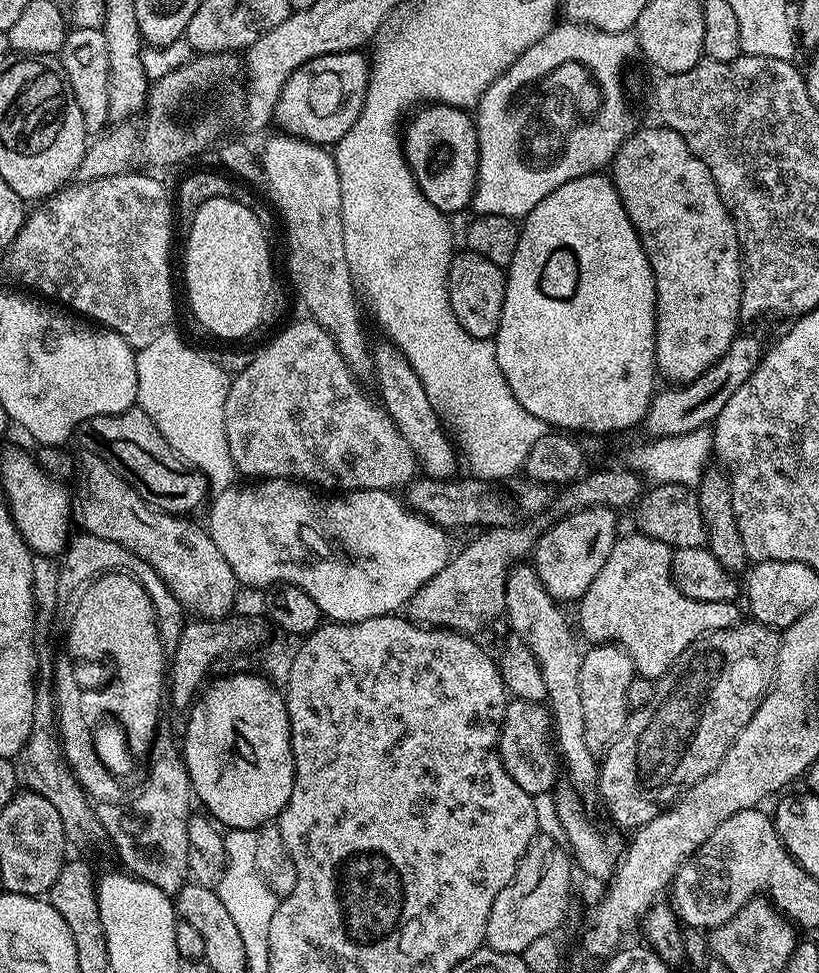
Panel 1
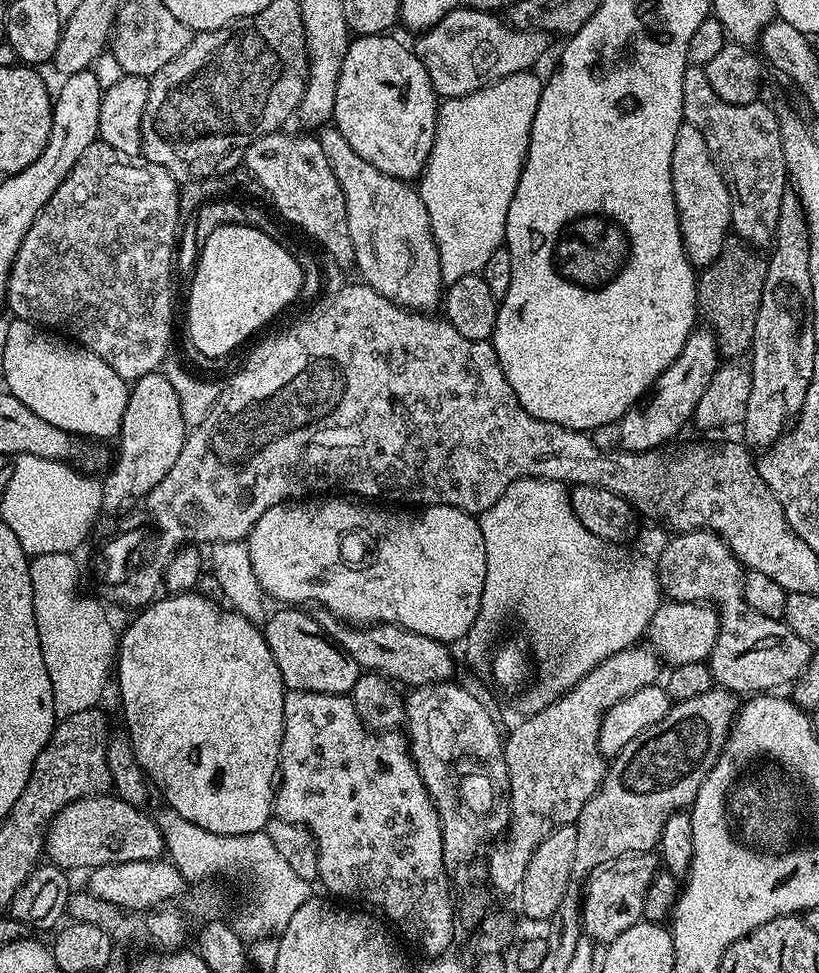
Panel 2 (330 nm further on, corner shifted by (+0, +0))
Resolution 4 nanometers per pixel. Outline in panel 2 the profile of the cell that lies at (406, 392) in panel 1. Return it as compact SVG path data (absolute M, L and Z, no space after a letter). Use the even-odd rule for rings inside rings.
M277 130L258 138L244 149L243 167L261 184L263 195L276 203L276 208L296 228L313 236L340 264L351 265L354 246L346 222L344 191L330 168L319 139L295 136L289 130Z

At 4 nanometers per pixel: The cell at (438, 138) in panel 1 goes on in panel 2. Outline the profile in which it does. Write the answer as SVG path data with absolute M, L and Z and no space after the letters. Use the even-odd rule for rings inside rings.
M392 34L379 36L356 36L349 43L346 58L342 58L342 70L338 74L338 90L334 98L332 120L334 126L354 146L354 154L370 166L378 166L382 174L399 180L415 181L428 164L428 155L434 146L436 133L436 110L438 97L426 74L426 66L416 57L415 51L408 48Z

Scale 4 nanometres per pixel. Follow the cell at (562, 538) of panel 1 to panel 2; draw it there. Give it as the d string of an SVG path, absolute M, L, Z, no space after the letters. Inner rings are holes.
M697 326L686 338L682 354L666 366L651 392L630 409L619 420L619 447L626 452L651 452L663 449L667 440L672 440L691 421L699 398L705 393L721 359L720 349L716 347L716 338L707 327Z

